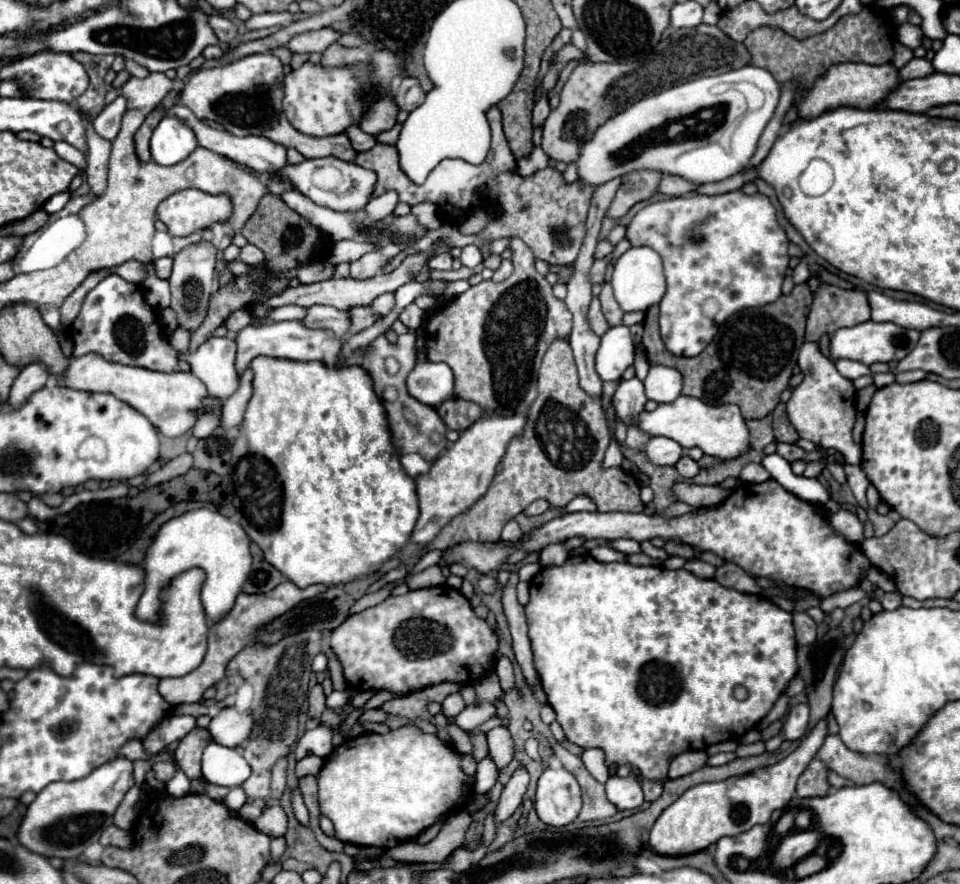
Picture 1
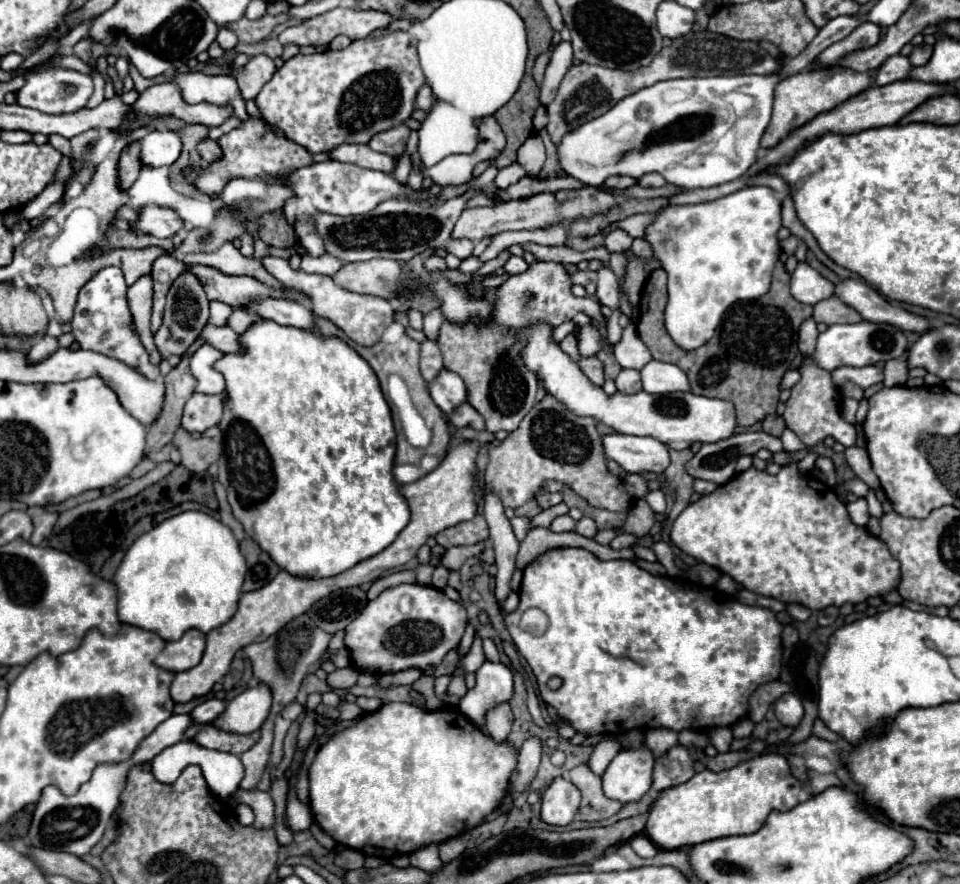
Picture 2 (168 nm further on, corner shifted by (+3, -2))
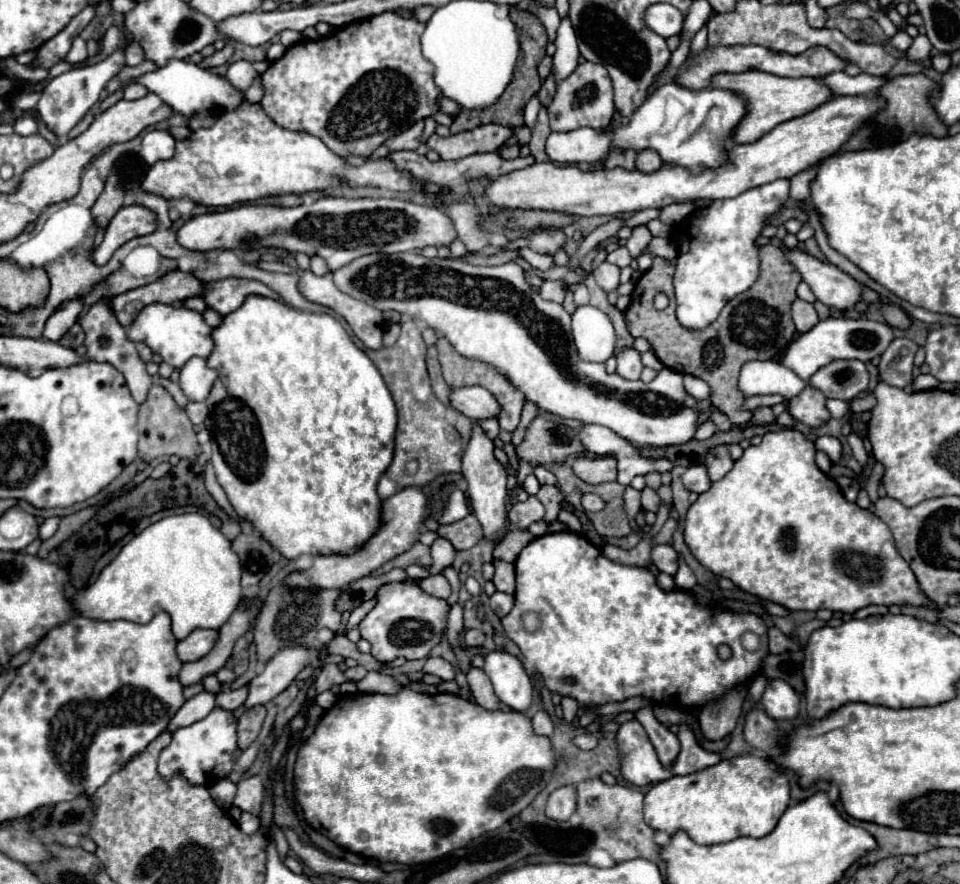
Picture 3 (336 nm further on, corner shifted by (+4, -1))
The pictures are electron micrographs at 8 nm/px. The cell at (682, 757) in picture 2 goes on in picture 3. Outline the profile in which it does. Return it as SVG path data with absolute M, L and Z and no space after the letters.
M641 707L635 713L635 719L645 727L647 735L649 735L649 739L651 739L651 743L653 743L657 755L659 755L659 761L663 765L671 765L679 755L677 735L673 735L661 721L657 721L651 707Z

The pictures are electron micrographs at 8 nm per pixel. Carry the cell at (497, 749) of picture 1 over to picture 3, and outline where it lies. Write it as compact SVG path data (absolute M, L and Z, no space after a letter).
M469 667L469 671L467 671L467 683L469 683L469 689L471 689L471 693L473 693L473 699L479 703L479 705L483 705L485 709L503 709L503 711L511 711L507 705L503 705L497 697L495 697L495 693L493 693L493 687L491 687L491 681L489 681L489 677L485 675L485 671L483 669L479 669L479 667Z

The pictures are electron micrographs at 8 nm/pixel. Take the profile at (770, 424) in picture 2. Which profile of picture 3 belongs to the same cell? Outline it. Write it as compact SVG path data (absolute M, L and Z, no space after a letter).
M759 407L753 411L753 417L751 417L751 423L755 425L765 425L765 423L773 423L775 421L775 415L771 411L771 407Z

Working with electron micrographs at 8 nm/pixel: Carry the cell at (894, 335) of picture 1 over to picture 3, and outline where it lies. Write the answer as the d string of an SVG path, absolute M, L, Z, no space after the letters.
M827 317L823 321L819 321L817 325L813 325L809 331L799 333L797 339L785 349L781 363L785 367L789 367L793 373L797 373L801 379L809 381L809 377L821 369L823 365L835 361L835 359L859 359L859 361L871 361L873 357L881 355L889 343L893 341L893 331L889 325L885 323L877 323L877 321L869 321L865 317L861 319L833 319Z

